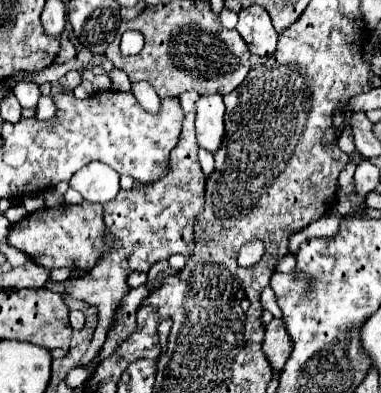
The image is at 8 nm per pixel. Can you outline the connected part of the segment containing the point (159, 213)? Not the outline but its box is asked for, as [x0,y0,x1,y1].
[47,114,205,366]

